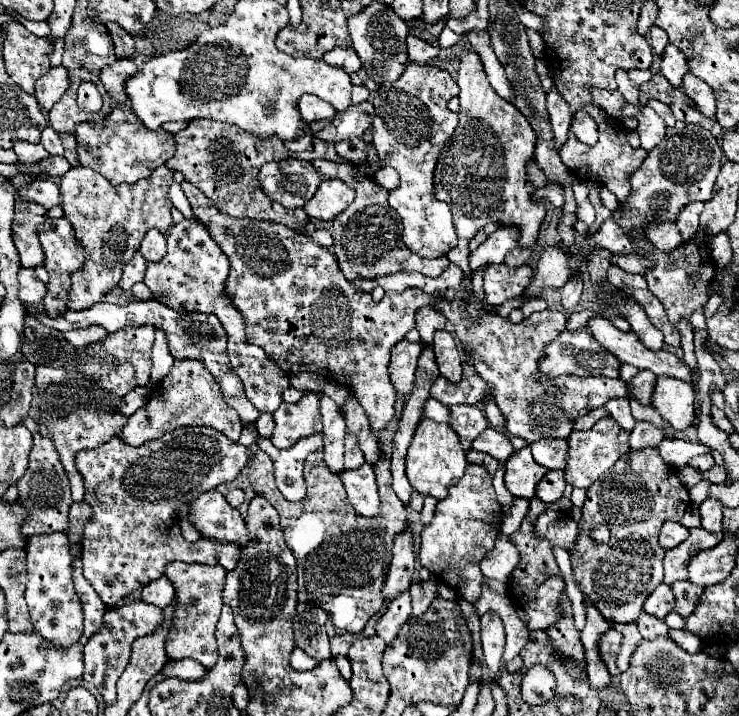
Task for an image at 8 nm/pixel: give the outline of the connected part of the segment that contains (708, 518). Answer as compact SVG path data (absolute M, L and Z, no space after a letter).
M708 497L706 501L702 501L698 513L702 519L702 529L722 531L722 507L720 507L720 503L716 503L716 499Z

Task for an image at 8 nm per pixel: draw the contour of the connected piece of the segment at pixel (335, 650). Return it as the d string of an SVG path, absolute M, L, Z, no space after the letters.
M330 631L328 635L330 635L330 653L332 653L332 657L338 657L338 655L344 655L346 657L346 653L348 653L354 637L350 633L338 635L334 631Z

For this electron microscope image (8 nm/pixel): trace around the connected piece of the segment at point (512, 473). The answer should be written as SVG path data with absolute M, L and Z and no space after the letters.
M530 447L514 451L506 461L506 487L514 497L532 499L538 481L544 477L548 469L536 465Z

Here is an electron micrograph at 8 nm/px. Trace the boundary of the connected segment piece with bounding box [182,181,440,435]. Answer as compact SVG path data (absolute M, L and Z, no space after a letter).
M184 181L182 191L192 205L198 221L210 231L212 239L220 245L230 261L230 273L224 283L224 291L232 299L232 305L240 309L246 325L246 341L258 345L266 355L287 375L302 372L315 372L337 382L337 377L344 377L345 385L351 388L356 399L366 409L372 429L378 431L388 425L394 413L396 389L392 387L388 365L390 349L404 339L404 335L414 327L414 315L420 307L430 305L440 295L426 295L420 289L406 289L404 293L386 293L380 303L372 301L370 293L358 291L338 269L336 259L330 251L324 251L314 243L312 237L296 233L284 225L270 221L248 221L222 215L212 201L208 201L200 189Z

